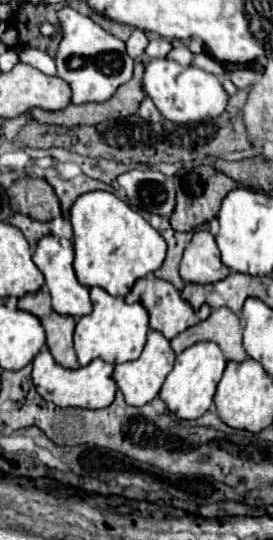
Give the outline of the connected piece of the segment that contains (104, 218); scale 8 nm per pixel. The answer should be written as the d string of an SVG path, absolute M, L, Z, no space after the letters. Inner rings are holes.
M87 192L79 196L71 208L75 274L87 286L99 286L111 296L127 296L133 284L153 274L167 256L167 242L159 232L131 210L123 200L109 192Z

